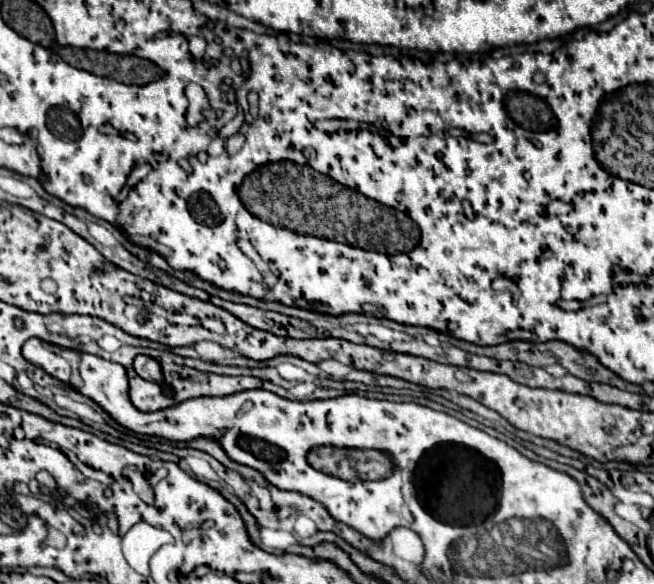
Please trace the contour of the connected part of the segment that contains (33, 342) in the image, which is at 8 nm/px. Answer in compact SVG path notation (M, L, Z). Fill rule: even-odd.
M30 338L24 346L22 346L22 356L24 356L24 360L28 360L28 362L32 362L34 366L38 366L38 368L42 368L46 374L50 374L52 378L58 378L58 366L56 366L56 362L58 362L58 356L54 354L54 350L52 350L54 346L52 344L44 344L42 340L38 340L38 338Z

